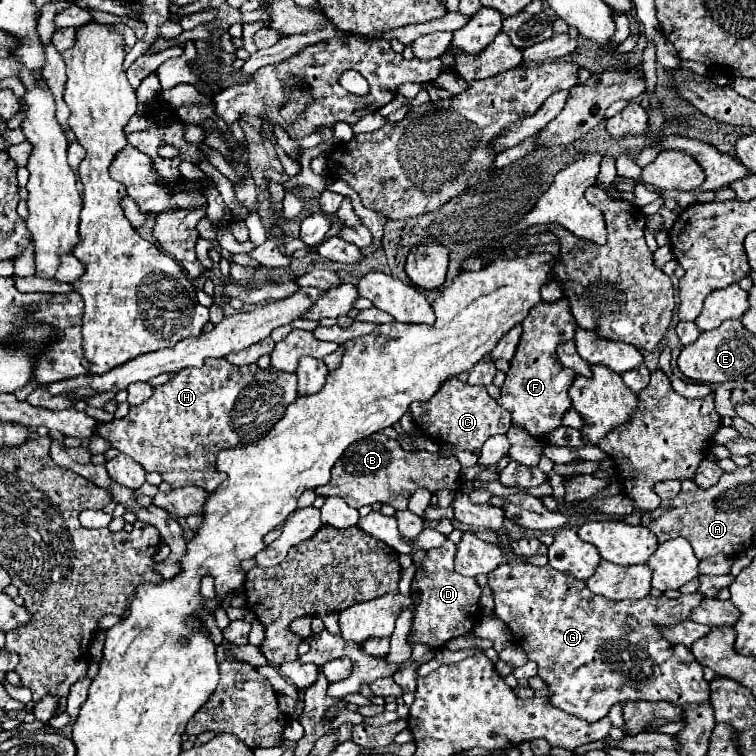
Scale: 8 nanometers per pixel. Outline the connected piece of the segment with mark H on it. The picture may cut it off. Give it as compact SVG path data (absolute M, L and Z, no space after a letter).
M206 359L202 367L182 369L172 381L154 387L154 395L140 403L130 405L124 419L112 419L98 427L98 433L118 451L130 455L136 463L144 465L146 471L156 471L162 475L172 489L196 485L206 491L216 491L226 479L226 473L218 473L216 457L222 449L248 445L260 441L286 413L286 407L296 401L296 373L278 373L272 367L260 369L258 365L236 367L226 359Z

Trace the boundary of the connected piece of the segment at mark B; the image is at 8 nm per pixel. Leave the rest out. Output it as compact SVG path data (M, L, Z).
M372 433L370 437L356 441L346 449L346 453L342 453L332 469L330 483L318 487L316 493L336 495L354 509L374 503L392 505L394 509L406 509L408 499L416 489L428 489L430 493L436 493L440 489L458 491L460 469L462 465L454 455L442 457L428 451L404 451L396 439L384 433Z

